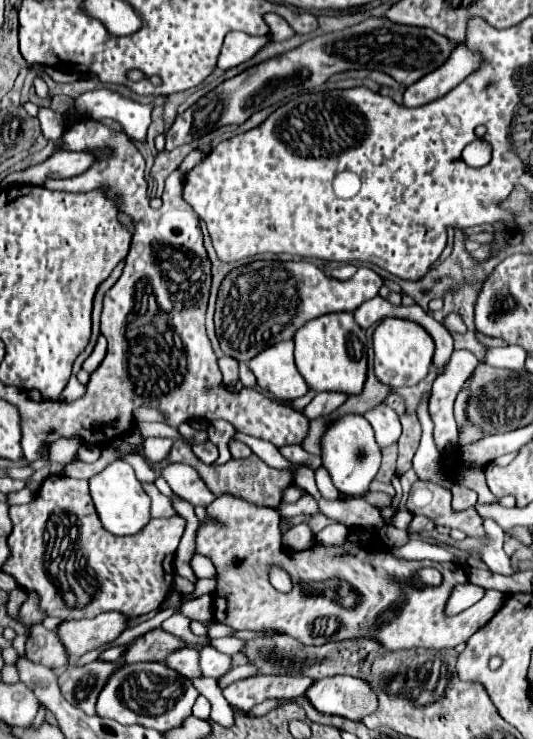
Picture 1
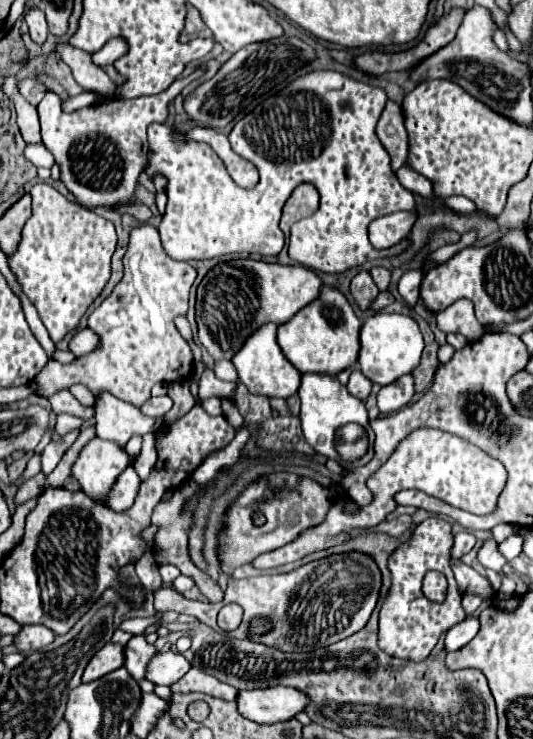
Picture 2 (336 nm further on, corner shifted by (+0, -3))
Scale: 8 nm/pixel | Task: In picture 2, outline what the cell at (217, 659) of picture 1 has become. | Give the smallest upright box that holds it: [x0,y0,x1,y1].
[147,650,191,686]

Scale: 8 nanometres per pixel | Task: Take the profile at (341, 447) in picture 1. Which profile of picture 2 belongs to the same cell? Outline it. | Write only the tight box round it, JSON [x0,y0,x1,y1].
[299,374,369,460]

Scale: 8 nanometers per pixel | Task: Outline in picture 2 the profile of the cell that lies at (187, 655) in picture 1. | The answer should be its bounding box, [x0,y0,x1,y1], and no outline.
[125,636,155,680]

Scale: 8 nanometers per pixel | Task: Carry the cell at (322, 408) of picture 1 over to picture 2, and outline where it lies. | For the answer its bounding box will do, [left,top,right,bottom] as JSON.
[347,368,371,400]

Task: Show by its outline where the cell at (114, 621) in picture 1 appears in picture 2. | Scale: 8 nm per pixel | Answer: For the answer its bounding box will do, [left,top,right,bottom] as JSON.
[15,626,57,654]

